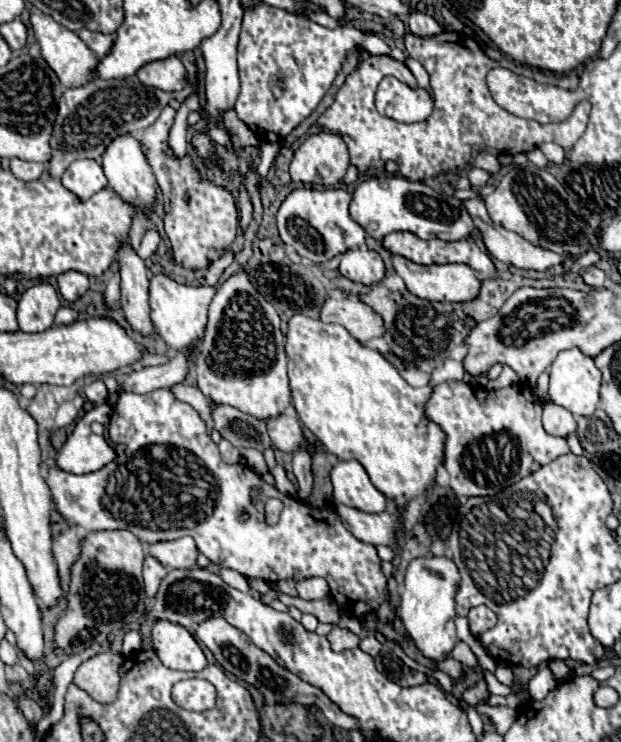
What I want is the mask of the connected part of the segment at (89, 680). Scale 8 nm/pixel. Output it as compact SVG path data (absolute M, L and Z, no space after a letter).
M114 652L96 654L78 666L74 674L74 684L90 692L90 696L94 696L94 700L102 704L114 702L118 698L118 684L120 684L118 670L122 662L124 658Z

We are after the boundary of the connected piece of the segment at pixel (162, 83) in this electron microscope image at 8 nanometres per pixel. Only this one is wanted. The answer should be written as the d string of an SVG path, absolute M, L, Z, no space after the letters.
M176 56L146 64L144 68L138 70L138 78L142 84L160 88L166 92L180 92L182 88L188 86L186 70L184 70L180 58L176 58Z

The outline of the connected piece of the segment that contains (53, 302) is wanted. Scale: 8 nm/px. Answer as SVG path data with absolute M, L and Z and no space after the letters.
M48 282L30 286L18 300L18 324L22 332L42 332L54 324L54 314L60 308L58 292Z

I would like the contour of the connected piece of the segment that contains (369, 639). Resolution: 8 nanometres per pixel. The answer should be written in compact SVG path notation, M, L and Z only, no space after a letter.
M366 636L366 638L360 642L360 648L362 648L366 654L370 654L370 656L376 656L376 654L380 652L382 644L376 640L376 636Z

